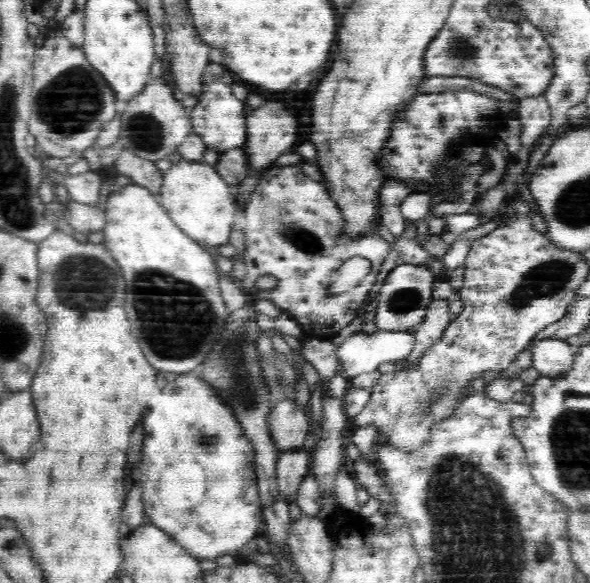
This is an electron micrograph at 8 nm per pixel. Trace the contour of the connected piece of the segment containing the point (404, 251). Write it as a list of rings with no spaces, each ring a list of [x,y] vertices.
[[[411,231],[401,237],[395,237],[392,254],[384,259],[381,275],[377,277],[377,283],[384,283],[390,272],[399,265],[409,263],[413,265],[428,265],[431,272],[437,279],[449,282],[450,276],[447,276],[445,264],[439,257],[431,256],[423,245],[412,235]]]

